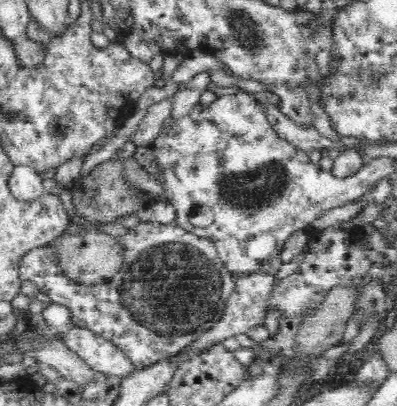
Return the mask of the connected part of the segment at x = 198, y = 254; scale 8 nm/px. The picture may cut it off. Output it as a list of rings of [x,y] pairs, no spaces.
[[[155,221],[141,222],[138,226],[132,228],[130,232],[121,236],[120,242],[125,248],[125,265],[123,265],[123,269],[119,271],[119,274],[115,275],[115,277],[105,285],[79,287],[79,285],[71,282],[71,280],[67,280],[60,269],[57,268],[57,262],[55,262],[55,258],[53,258],[53,254],[51,254],[51,248],[47,248],[47,246],[32,249],[23,255],[20,263],[20,279],[23,282],[31,281],[31,283],[33,283],[40,292],[49,296],[52,303],[59,303],[67,307],[67,309],[71,311],[72,325],[80,328],[87,328],[106,340],[112,341],[117,347],[119,347],[119,349],[126,352],[127,357],[131,358],[131,361],[135,364],[137,370],[142,370],[146,367],[154,366],[158,361],[174,357],[175,353],[179,353],[179,351],[181,351],[190,341],[193,341],[197,335],[201,335],[203,332],[207,331],[213,323],[217,323],[217,321],[221,319],[225,303],[227,303],[229,296],[235,289],[235,275],[233,275],[227,268],[227,265],[223,263],[223,260],[220,258],[219,253],[216,250],[215,244],[210,239],[199,237],[198,235],[187,231],[177,222],[169,225]]]

